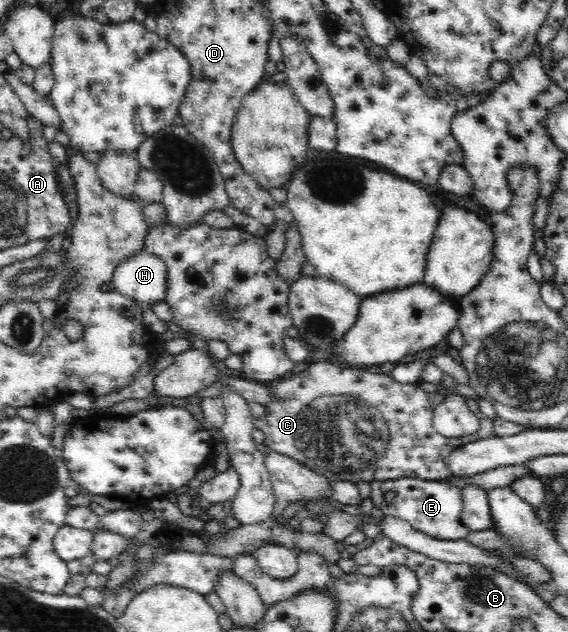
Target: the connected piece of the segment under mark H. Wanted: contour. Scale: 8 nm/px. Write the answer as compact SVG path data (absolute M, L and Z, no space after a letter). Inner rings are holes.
M139 252L121 262L113 274L113 285L122 294L145 308L165 302L167 295L167 266L155 254Z

